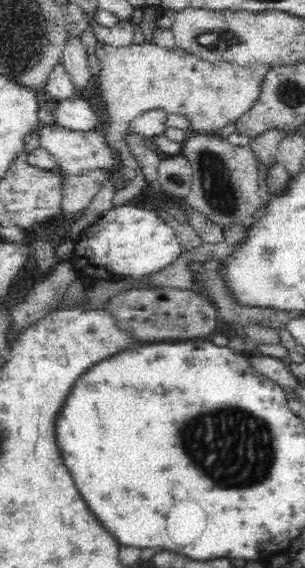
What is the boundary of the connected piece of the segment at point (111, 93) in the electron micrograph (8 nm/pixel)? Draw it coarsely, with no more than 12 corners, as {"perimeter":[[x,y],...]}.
{"perimeter":[[99,45],[96,87],[121,163],[150,110],[214,135],[253,105],[265,72],[210,66],[178,46]]}

